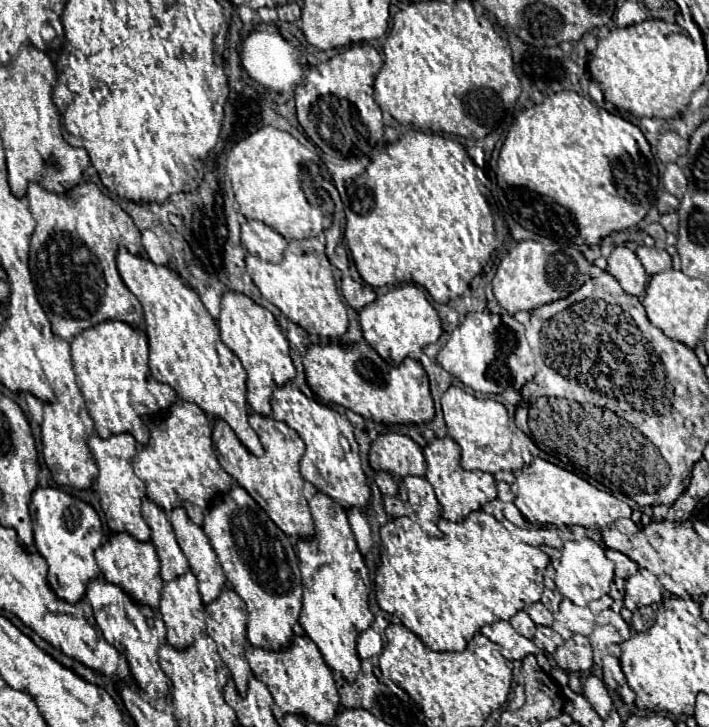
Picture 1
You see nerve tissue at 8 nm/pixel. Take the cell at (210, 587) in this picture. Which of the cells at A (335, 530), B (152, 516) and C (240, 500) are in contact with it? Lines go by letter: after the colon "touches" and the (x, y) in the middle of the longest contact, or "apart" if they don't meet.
A: apart
B: touches (178, 542)
C: touches (215, 552)

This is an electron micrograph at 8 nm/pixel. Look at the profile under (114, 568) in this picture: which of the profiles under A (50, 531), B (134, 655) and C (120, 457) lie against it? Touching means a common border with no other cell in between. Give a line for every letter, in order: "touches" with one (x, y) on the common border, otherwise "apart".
A: touches (95, 557)
B: touches (128, 593)
C: touches (131, 535)

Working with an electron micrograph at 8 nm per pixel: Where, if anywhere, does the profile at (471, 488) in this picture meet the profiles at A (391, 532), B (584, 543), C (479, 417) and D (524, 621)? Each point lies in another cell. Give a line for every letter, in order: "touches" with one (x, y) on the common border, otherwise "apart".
A: touches (463, 519)
B: apart
C: touches (460, 456)
D: apart

